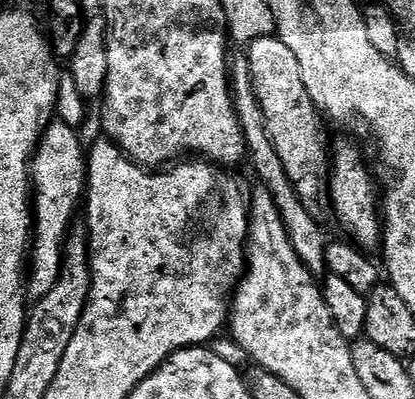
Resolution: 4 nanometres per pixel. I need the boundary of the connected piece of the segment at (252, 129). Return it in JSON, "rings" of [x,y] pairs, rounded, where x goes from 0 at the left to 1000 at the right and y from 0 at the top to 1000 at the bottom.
{"rings":[[[576,140],[576,148],[559,153],[552,165],[552,193],[557,198],[557,233],[566,248],[566,278],[586,313],[586,338],[595,353],[595,376],[600,383],[600,406],[614,414],[614,426],[634,451],[631,464],[646,486],[658,491],[667,521],[677,531],[677,551],[696,581],[696,602],[716,632],[716,642],[735,664],[752,689],[769,692],[781,684],[788,654],[783,632],[788,629],[790,599],[778,596],[769,579],[771,559],[745,541],[735,511],[706,481],[706,461],[696,441],[687,441],[687,411],[677,411],[677,391],[667,391],[667,371],[658,371],[658,351],[648,351],[648,331],[641,321],[639,291],[629,276],[629,261],[614,238],[610,201],[600,180],[600,160],[593,143]]]}

